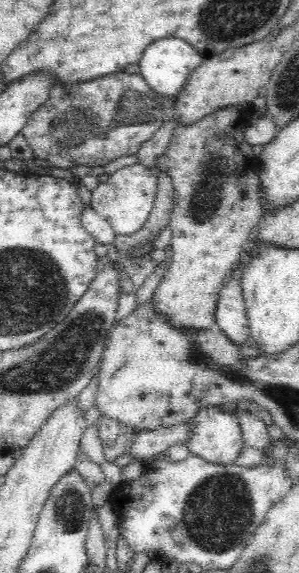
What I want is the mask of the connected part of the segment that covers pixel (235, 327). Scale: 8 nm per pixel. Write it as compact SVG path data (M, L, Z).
M245 250L234 270L224 277L215 307L215 329L220 329L234 344L243 345L248 339L247 310L241 281L243 267L251 263L253 252Z

